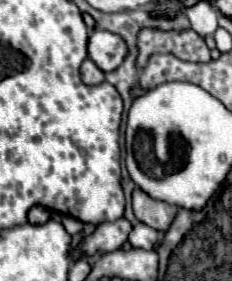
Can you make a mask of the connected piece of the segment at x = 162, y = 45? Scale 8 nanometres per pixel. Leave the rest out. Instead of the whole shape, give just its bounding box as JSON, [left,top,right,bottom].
[135,29,211,71]

